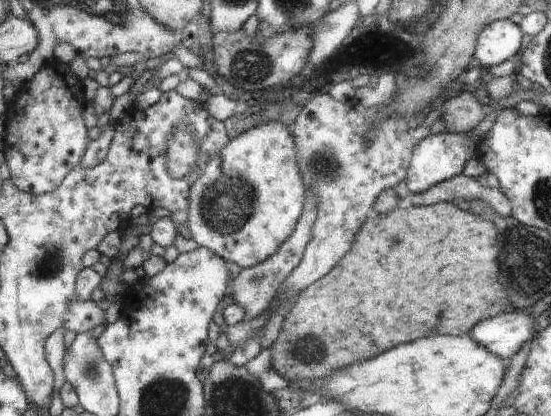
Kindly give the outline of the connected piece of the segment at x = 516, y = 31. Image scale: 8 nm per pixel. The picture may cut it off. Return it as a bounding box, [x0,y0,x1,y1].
[476,19,523,69]

